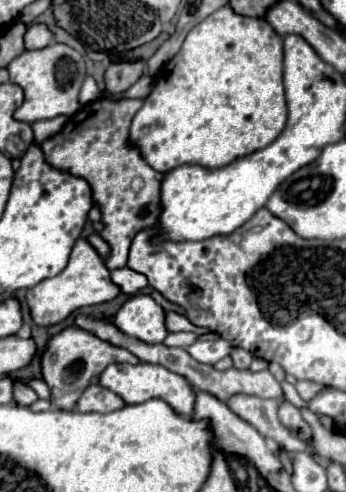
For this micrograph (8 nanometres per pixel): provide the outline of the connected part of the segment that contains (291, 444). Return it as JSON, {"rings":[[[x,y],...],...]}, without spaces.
{"rings":[[[235,395],[227,401],[227,407],[243,417],[249,425],[253,425],[255,429],[259,429],[259,433],[263,433],[263,437],[273,439],[277,445],[285,447],[289,453],[295,451],[305,451],[307,443],[293,437],[291,431],[287,427],[281,425],[279,417],[277,417],[277,405],[281,399],[261,399],[255,395]]]}

